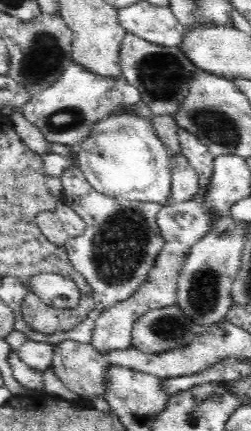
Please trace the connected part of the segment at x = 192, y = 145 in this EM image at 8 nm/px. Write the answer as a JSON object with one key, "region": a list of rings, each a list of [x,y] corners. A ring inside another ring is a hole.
{"region":[[[178,129],[178,135],[182,154],[190,160],[190,164],[194,166],[198,174],[198,187],[192,200],[202,199],[210,189],[210,181],[212,181],[212,175],[214,175],[213,163],[215,157],[210,153],[208,146],[194,134],[188,133],[188,130]]]}

